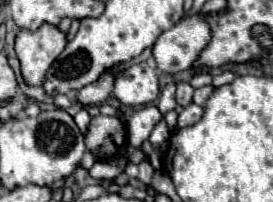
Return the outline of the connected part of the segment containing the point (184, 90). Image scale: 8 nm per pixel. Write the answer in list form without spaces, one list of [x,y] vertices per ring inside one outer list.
[[[179,82],[177,84],[177,104],[179,106],[189,106],[193,98],[193,86],[187,82]]]

